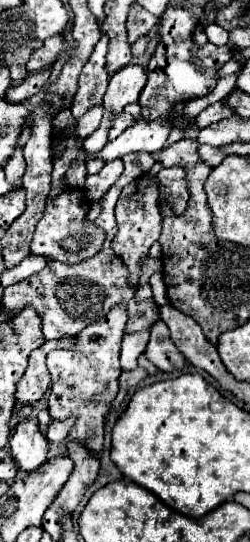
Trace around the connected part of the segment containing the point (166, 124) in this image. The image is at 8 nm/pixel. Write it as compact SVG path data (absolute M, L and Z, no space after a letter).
M183 113L171 115L169 119L155 119L155 121L139 119L131 127L127 127L115 141L107 141L99 153L85 153L85 159L87 161L91 161L91 159L113 161L113 159L121 159L123 155L135 153L135 151L153 153L165 145L171 131L189 129L195 125L197 125L197 121L187 119Z

